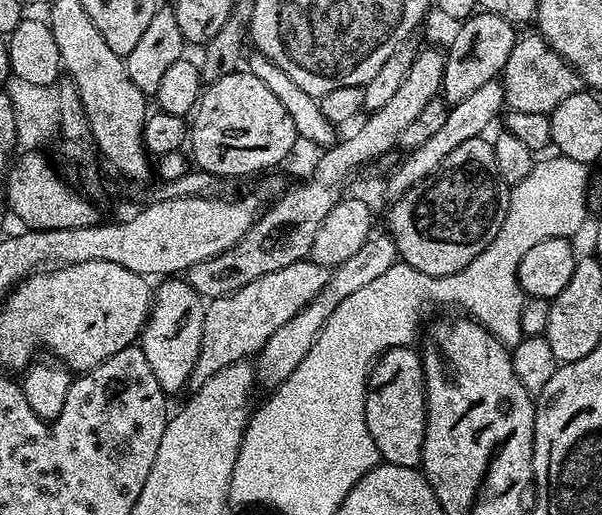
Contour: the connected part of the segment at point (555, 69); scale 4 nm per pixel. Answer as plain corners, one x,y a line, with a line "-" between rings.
531,31
528,37
520,36
513,51
509,51
509,63
505,63
501,74
503,83
503,100
508,110
537,111
551,114
569,95
580,92
579,73
538,32

